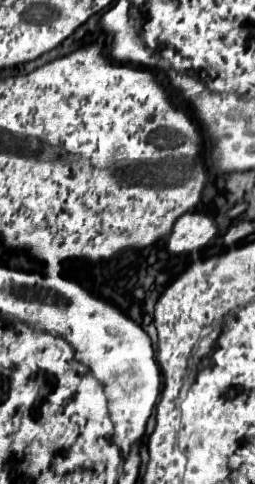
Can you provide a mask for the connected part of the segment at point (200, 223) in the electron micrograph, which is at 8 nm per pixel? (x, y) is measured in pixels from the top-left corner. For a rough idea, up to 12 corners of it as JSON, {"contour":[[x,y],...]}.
{"contour":[[188,212],[174,224],[170,254],[203,249],[218,228],[206,214]]}

